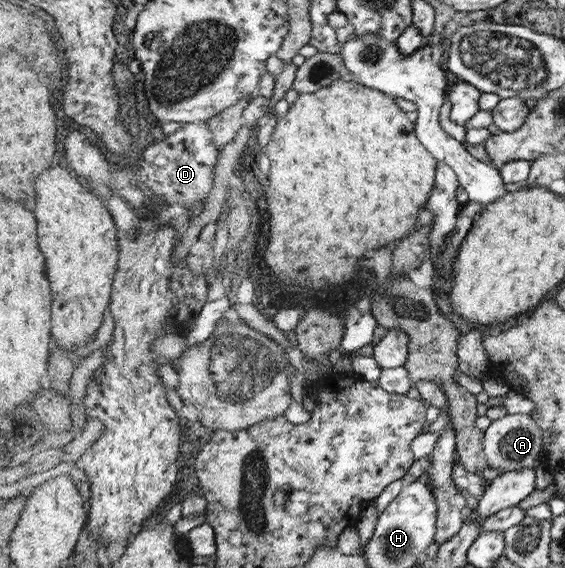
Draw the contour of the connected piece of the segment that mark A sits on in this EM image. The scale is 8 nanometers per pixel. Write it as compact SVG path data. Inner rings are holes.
M506 414L504 417L492 420L488 429L484 431L483 452L488 467L497 468L502 472L535 470L542 463L543 429L526 414Z

